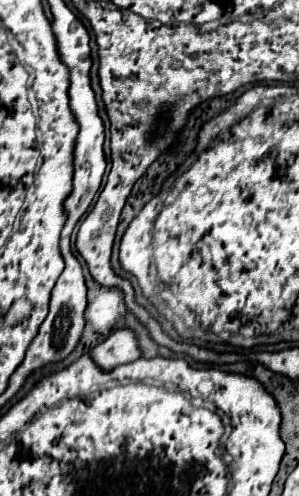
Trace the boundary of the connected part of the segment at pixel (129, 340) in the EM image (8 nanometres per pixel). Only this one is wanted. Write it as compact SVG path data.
M118 328L94 348L92 356L98 366L102 366L104 370L112 370L120 364L140 358L142 350L138 344L138 336L132 328Z

